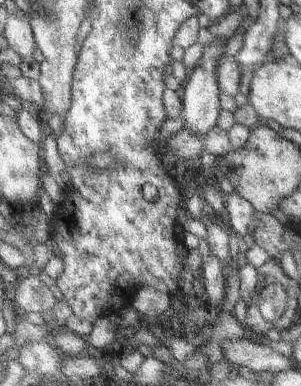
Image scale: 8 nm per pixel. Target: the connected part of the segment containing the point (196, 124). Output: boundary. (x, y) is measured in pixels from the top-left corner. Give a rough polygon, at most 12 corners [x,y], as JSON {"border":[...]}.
{"border":[[223,40],[206,45],[189,72],[184,128],[205,138],[217,127],[221,107],[216,80]]}

